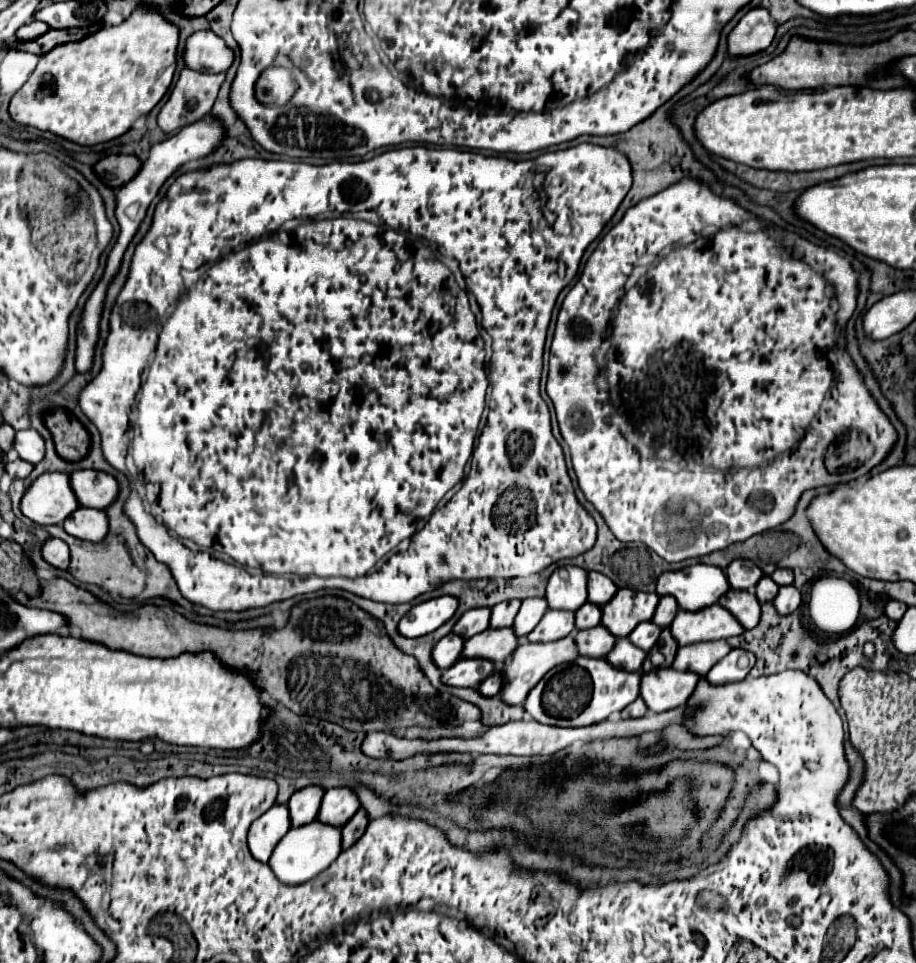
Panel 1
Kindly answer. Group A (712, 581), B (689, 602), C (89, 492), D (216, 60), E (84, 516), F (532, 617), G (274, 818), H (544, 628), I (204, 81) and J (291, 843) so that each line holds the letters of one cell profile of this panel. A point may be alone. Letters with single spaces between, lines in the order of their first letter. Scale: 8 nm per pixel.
A B
C
D
E
F
G
H
I
J

